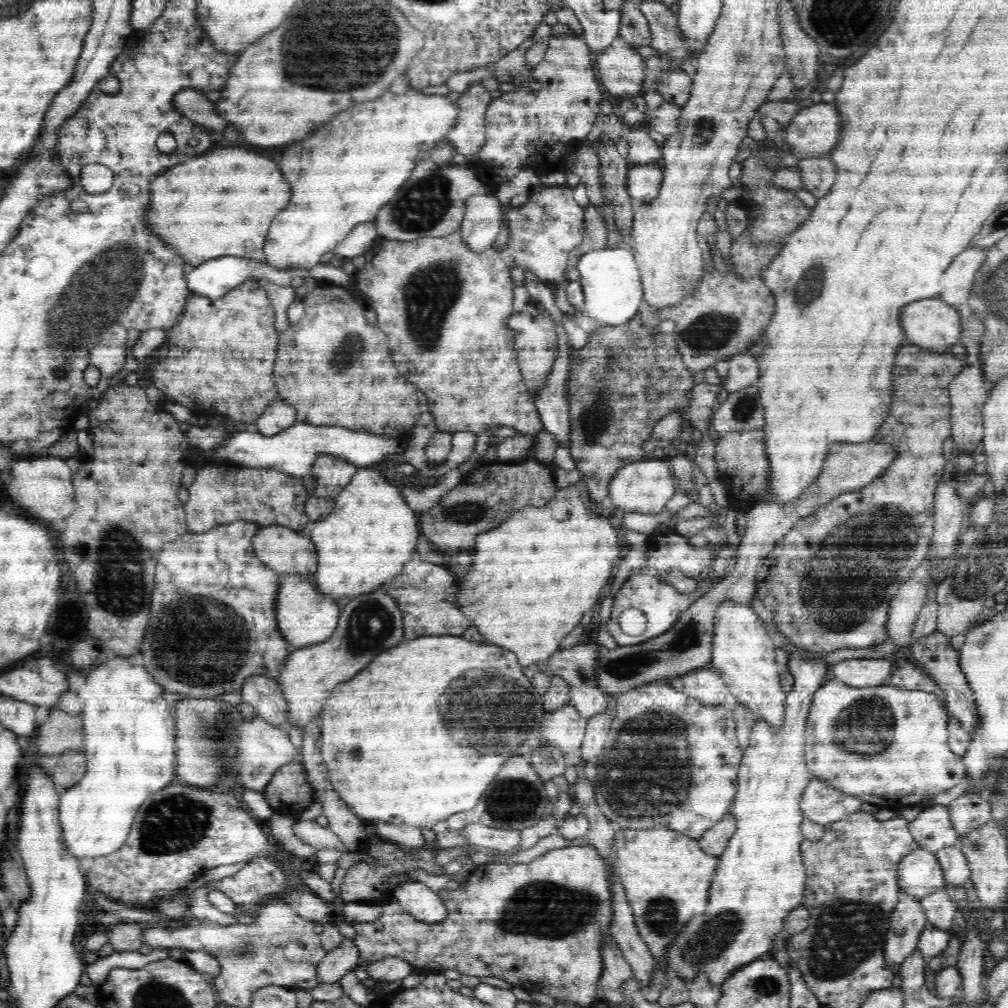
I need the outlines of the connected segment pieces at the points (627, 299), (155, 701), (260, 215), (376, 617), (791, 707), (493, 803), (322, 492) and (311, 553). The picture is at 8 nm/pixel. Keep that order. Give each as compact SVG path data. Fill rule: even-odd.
M606 246L591 250L579 258L577 269L584 293L584 311L599 325L624 325L639 313L640 305L644 304L643 284L634 255L628 249Z
M111 655L105 663L102 663L95 669L86 673L86 680L82 688L79 690L80 698L83 700L83 752L87 758L87 768L84 776L80 779L78 784L75 784L66 790L62 796L60 796L60 822L62 822L62 837L66 841L66 847L68 851L76 857L80 858L96 858L101 857L104 854L110 854L110 852L116 852L118 848L122 848L126 844L126 838L128 838L128 828L132 826L132 820L136 818L136 812L138 808L144 804L144 800L156 792L156 790L162 790L166 788L172 780L174 780L174 764L175 764L175 736L177 733L175 717L170 715L170 708L168 707L168 701L164 699L164 692L166 689L160 685L160 683L154 680L154 677L150 675L150 671L146 670L144 665L130 665L130 658L122 658L122 656Z
M222 148L178 164L154 178L150 185L148 214L144 220L148 228L162 238L162 242L170 244L180 254L184 263L194 267L224 256L250 258L267 264L262 248L268 228L276 214L286 208L288 200L290 186L272 160L244 148Z
M381 588L358 595L344 607L334 632L324 642L296 650L284 662L276 681L288 701L288 720L283 723L287 730L295 725L303 728L322 712L326 699L340 682L354 678L368 666L380 652L392 648L404 637L402 611L394 598Z
M812 654L812 658L804 659L800 658L798 655L789 655L788 667L786 670L792 674L794 677L794 685L786 694L786 708L784 714L784 722L782 722L782 732L776 736L775 732L771 730L771 726L764 722L764 718L758 717L754 728L752 728L752 734L750 734L750 746L748 750L744 752L744 758L742 758L742 764L740 764L740 772L738 772L738 794L736 794L734 801L731 804L730 812L734 815L734 820L736 821L736 830L732 838L728 841L724 852L719 856L719 863L716 869L716 872L713 876L713 881L710 885L706 910L699 914L698 916L690 919L681 930L681 933L677 934L676 940L672 945L667 946L665 950L665 968L670 970L671 976L676 976L682 980L689 982L694 980L696 976L700 974L705 974L709 982L714 985L720 985L730 978L730 974L734 974L734 970L740 970L742 966L748 964L748 962L754 962L754 960L763 959L765 957L770 957L774 951L772 946L772 940L784 932L784 921L786 915L789 912L796 908L798 905L802 904L804 901L804 890L807 874L805 871L805 866L803 863L803 858L801 857L800 845L801 842L805 839L801 831L802 821L805 819L801 811L801 798L806 791L806 786L808 786L810 780L810 774L806 772L806 760L804 760L804 750L802 748L805 744L805 728L806 723L808 722L809 710L812 704L812 699L814 693L821 687L826 680L828 680L828 666L823 660L824 654Z
M524 756L510 758L473 809L447 818L448 829L458 830L472 823L480 823L502 830L521 831L543 820L548 815L550 799L545 792L544 781L530 764Z
M320 455L310 467L310 470L301 477L301 481L305 486L305 489L309 492L310 496L322 497L334 500L340 491L347 485L350 484L351 478L357 471L357 466L350 464L342 457L336 455Z
M284 526L262 527L254 536L253 552L274 572L282 576L300 574L313 582L318 555L308 536Z

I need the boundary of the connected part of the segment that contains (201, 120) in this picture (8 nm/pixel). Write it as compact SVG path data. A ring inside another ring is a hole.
M180 90L174 96L173 104L180 114L184 114L188 120L192 120L200 126L206 126L216 132L222 132L226 128L226 120L222 120L216 114L214 102L210 102L207 96L196 90Z

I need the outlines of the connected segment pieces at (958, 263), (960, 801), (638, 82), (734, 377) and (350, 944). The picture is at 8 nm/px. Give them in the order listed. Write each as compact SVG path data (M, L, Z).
M965 248L960 252L941 276L942 290L938 297L954 307L966 303L986 253L986 248Z
M971 790L953 800L947 807L950 822L958 835L957 840L963 839L968 831L982 826L993 818L990 804L980 794Z
M618 35L609 48L596 58L596 74L601 86L606 88L611 95L624 98L634 98L641 92L645 82L645 58L636 52L632 43L624 41L622 35Z
M746 350L735 354L728 362L729 372L722 386L729 393L756 384L759 378L759 364L752 353Z
M344 937L338 948L328 951L318 962L317 975L320 983L338 982L347 972L357 968L359 958L360 953L354 941Z

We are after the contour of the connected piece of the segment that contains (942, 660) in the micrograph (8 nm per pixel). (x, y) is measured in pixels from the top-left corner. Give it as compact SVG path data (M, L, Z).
M932 632L930 636L922 636L918 640L911 641L912 657L919 663L943 690L945 706L951 717L960 721L962 728L972 735L972 732L978 728L980 717L974 701L974 693L968 684L967 678L960 670L960 652L952 648L949 641L950 637L938 632Z

